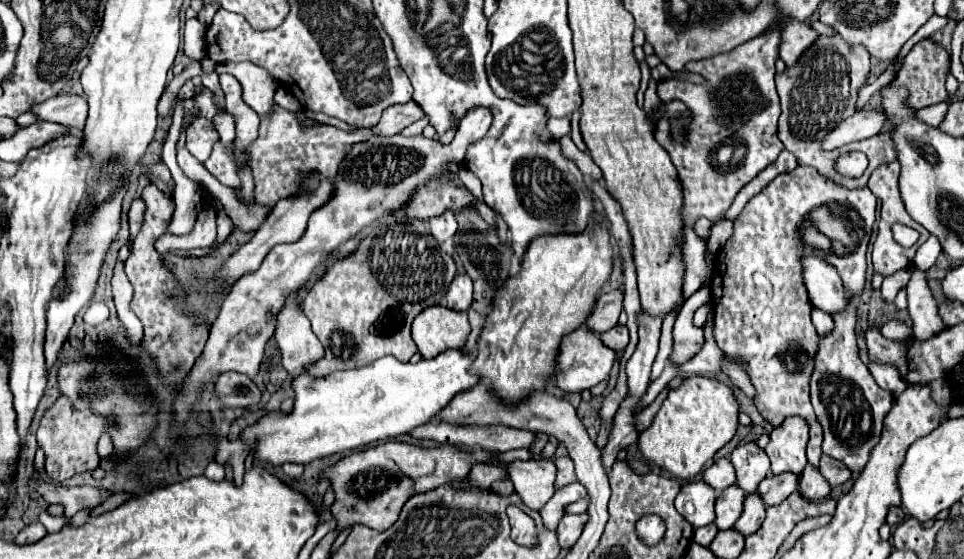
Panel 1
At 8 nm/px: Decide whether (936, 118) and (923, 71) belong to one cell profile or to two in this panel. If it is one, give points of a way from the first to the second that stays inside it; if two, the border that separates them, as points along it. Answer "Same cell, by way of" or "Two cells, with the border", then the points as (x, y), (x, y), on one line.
Two cells, with the border (917, 111), (928, 106), (933, 106), (934, 104), (939, 104), (940, 102), (945, 102)

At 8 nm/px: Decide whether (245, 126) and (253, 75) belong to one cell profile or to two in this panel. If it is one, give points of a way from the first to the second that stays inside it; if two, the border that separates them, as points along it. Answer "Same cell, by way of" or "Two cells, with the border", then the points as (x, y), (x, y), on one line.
Two cells, with the border (219, 75), (228, 73), (240, 79), (242, 100), (259, 116)

